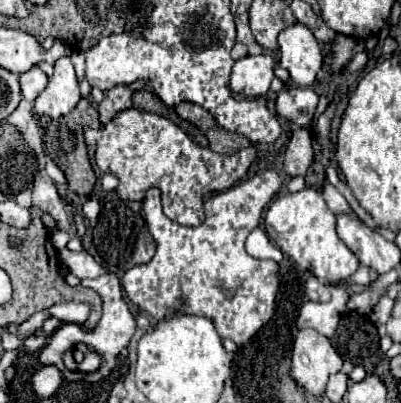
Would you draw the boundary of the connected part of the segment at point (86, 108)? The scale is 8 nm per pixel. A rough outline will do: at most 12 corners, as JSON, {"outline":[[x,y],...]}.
{"outline":[[88,100],[42,124],[46,154],[88,198],[96,174],[84,130],[100,128]]}

